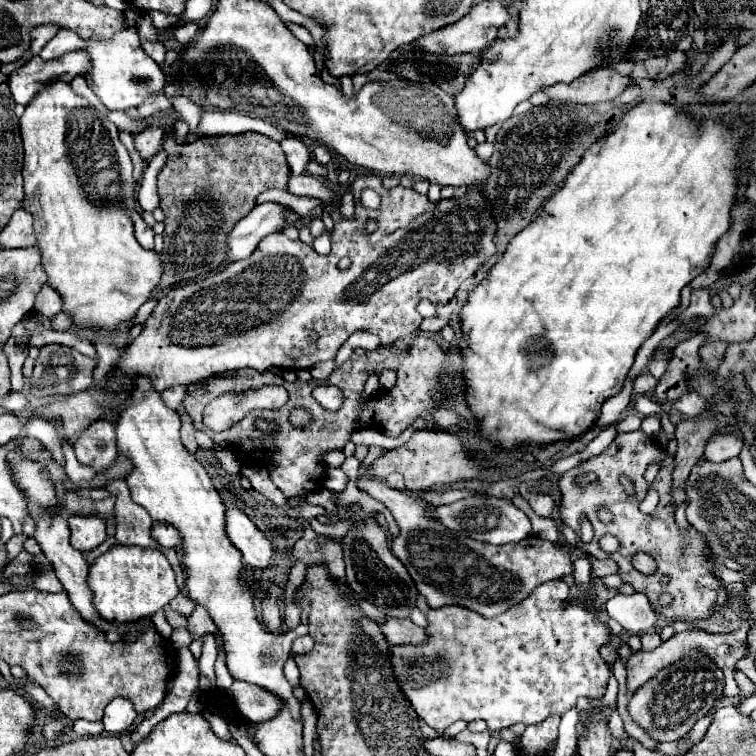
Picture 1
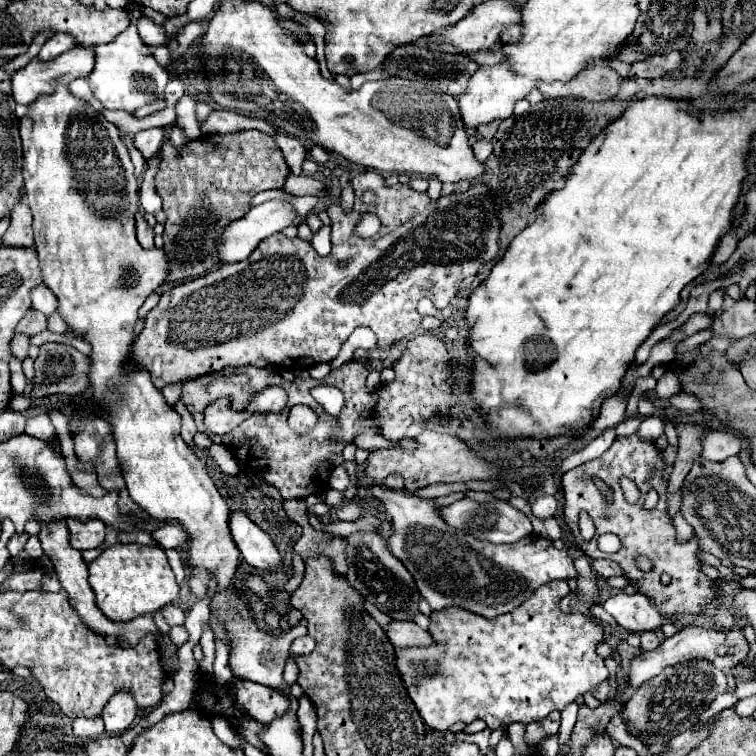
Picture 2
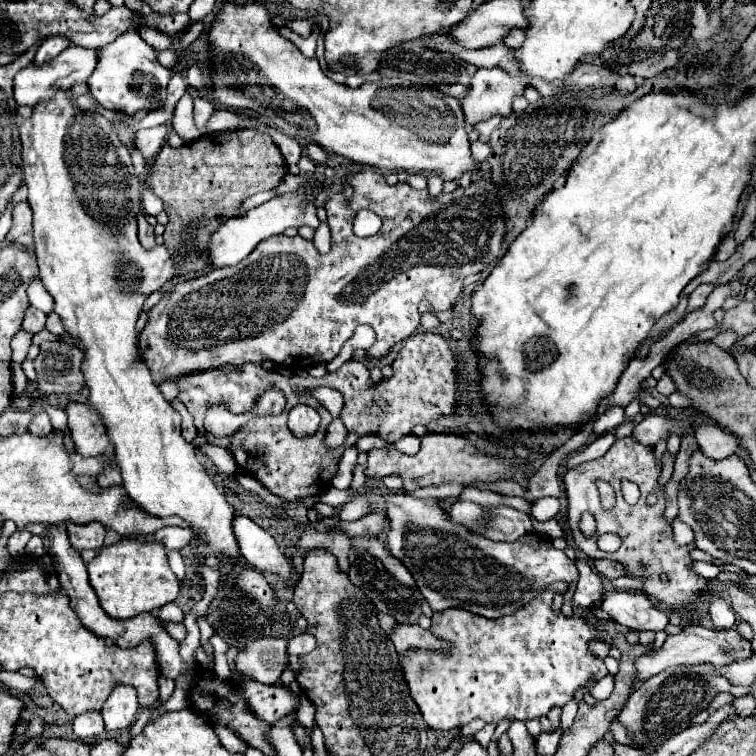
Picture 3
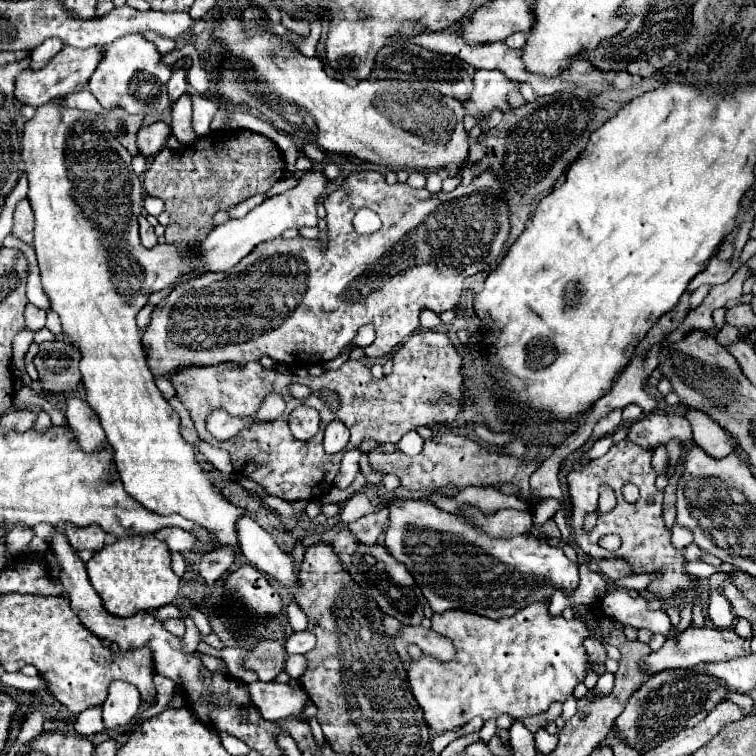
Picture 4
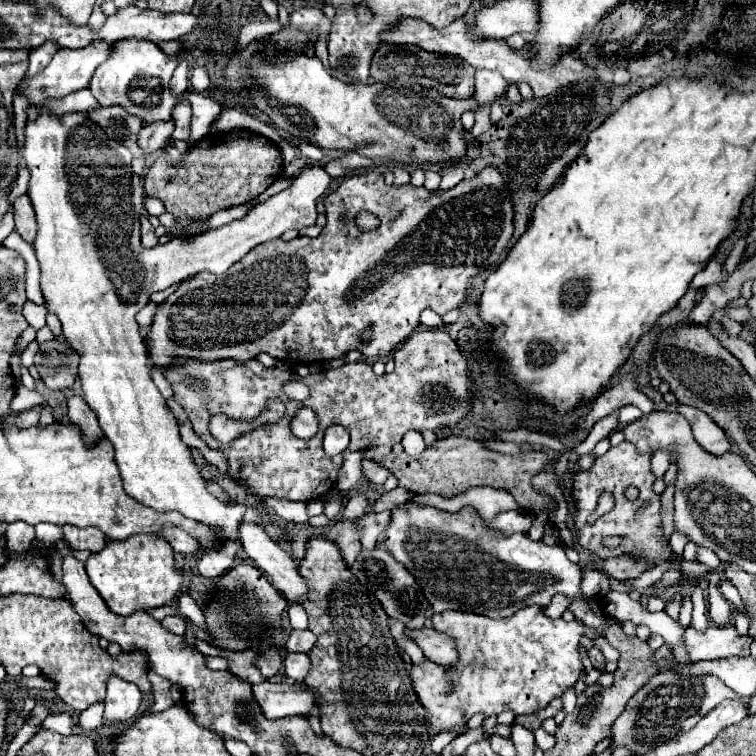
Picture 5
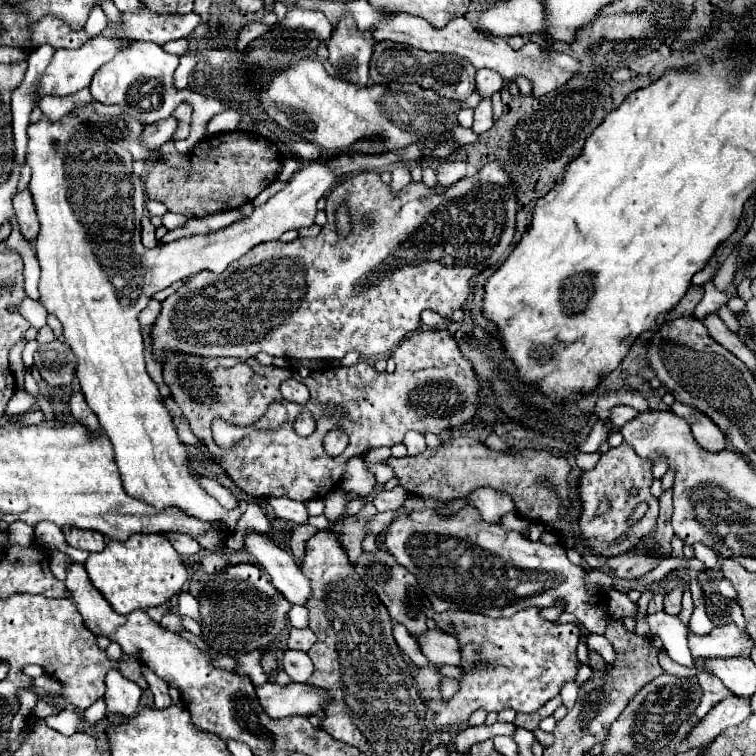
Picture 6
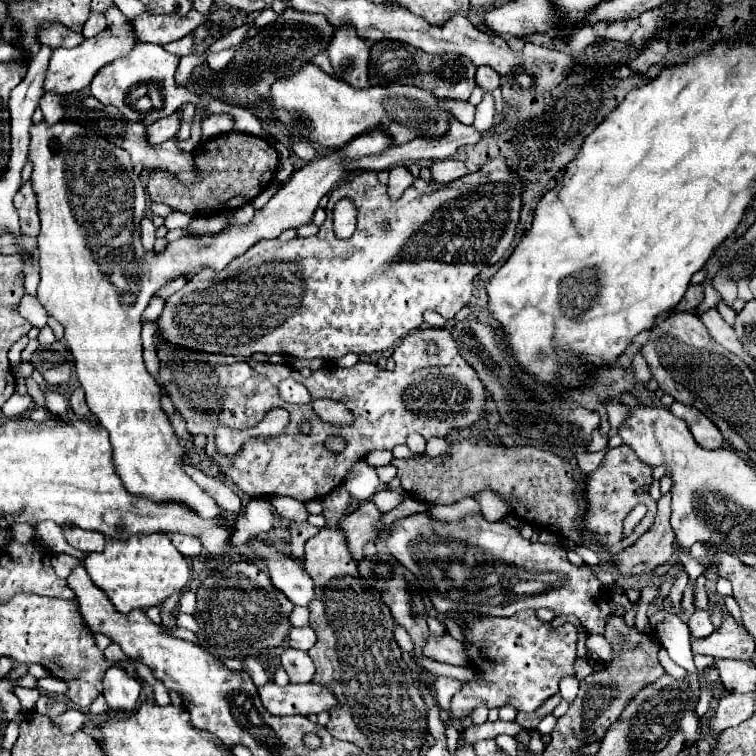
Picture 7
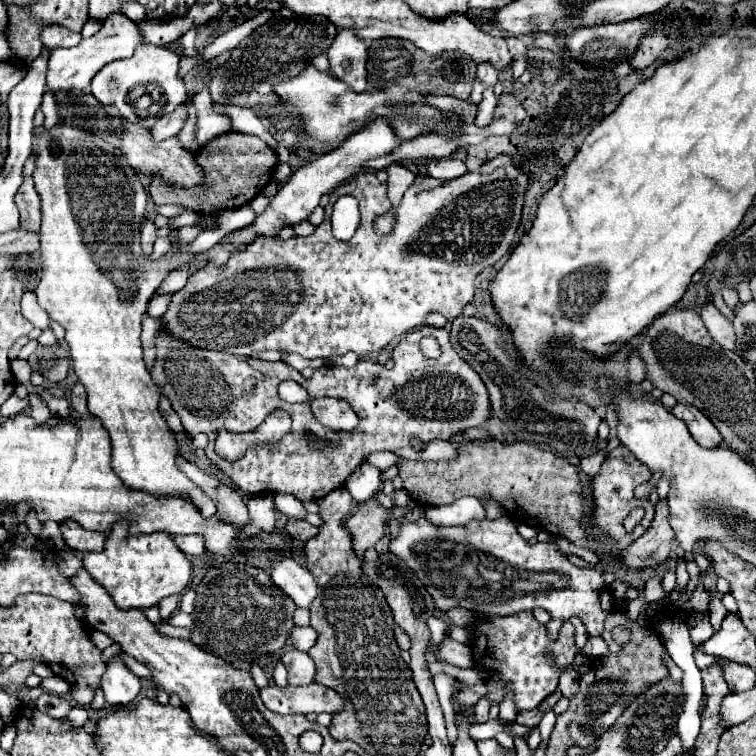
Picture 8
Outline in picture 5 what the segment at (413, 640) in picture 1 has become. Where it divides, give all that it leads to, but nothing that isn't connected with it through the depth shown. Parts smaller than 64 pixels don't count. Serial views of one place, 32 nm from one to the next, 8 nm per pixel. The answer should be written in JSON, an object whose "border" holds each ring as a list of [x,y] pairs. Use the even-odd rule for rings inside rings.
{"border":[[[406,628],[406,638],[414,640],[420,650],[424,652],[426,658],[432,658],[436,664],[454,664],[456,662],[456,648],[452,644],[452,638],[450,636],[444,636],[432,628],[418,628],[418,630],[410,630]]]}

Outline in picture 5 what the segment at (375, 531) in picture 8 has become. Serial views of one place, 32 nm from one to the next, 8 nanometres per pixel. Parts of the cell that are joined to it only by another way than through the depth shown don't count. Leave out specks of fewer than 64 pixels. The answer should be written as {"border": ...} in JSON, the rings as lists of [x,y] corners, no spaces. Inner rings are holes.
{"border":[[[340,520],[334,526],[330,526],[330,530],[324,532],[324,538],[332,540],[338,546],[338,550],[340,550],[342,558],[346,560],[346,564],[352,566],[354,558],[356,558],[356,552],[360,552],[360,536],[358,534],[360,532],[354,526],[354,522]]]}

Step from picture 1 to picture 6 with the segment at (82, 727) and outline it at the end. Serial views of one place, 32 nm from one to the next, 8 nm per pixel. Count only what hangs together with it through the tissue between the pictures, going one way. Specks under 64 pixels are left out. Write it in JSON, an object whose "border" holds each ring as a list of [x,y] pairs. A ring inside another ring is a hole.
{"border":[[[104,698],[96,700],[96,704],[92,704],[90,708],[86,708],[82,712],[82,720],[84,720],[84,726],[86,728],[92,728],[94,724],[98,724],[100,720],[105,716],[106,704]]]}

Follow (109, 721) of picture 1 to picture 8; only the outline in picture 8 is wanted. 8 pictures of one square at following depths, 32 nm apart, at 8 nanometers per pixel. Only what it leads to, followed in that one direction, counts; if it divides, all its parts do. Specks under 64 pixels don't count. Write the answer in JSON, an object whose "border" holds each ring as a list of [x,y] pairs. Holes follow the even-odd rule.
{"border":[[[122,658],[108,662],[108,668],[102,676],[102,692],[108,704],[112,706],[134,706],[134,700],[140,692],[140,678],[126,668]]]}

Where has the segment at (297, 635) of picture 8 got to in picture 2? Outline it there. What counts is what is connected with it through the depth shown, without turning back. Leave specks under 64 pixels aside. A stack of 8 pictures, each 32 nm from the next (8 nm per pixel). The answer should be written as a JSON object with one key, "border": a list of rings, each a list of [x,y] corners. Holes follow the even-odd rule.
{"border":[[[302,636],[302,638],[296,638],[294,642],[292,642],[292,648],[290,648],[290,652],[294,654],[294,656],[300,656],[300,654],[308,654],[308,652],[312,652],[314,650],[314,640],[312,640],[312,636]]]}

